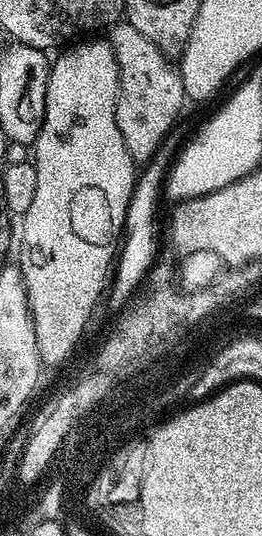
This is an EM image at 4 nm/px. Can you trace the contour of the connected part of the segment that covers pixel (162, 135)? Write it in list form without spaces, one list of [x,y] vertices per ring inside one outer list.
[[[119,20],[109,27],[108,41],[112,52],[116,56],[118,65],[118,99],[116,100],[116,128],[120,128],[120,136],[124,136],[124,148],[132,156],[136,164],[149,162],[160,144],[167,138],[169,132],[175,129],[174,121],[178,118],[178,113],[182,110],[182,105],[187,105],[188,99],[184,92],[182,76],[177,65],[174,66],[171,59],[148,36],[142,32],[136,32],[132,24],[125,20]]]

